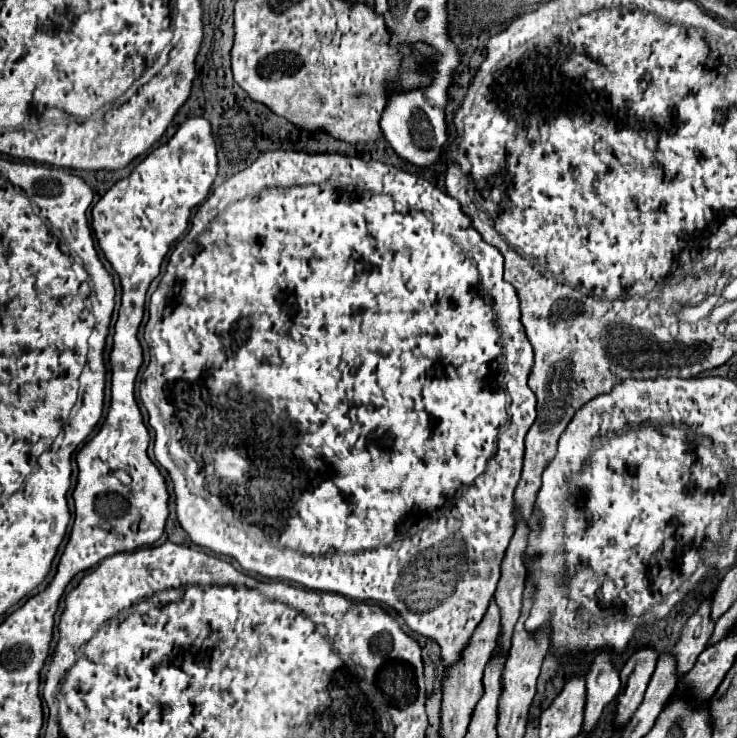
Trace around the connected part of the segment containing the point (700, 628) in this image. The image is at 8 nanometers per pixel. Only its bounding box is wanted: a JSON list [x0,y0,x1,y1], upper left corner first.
[673,598,715,676]

